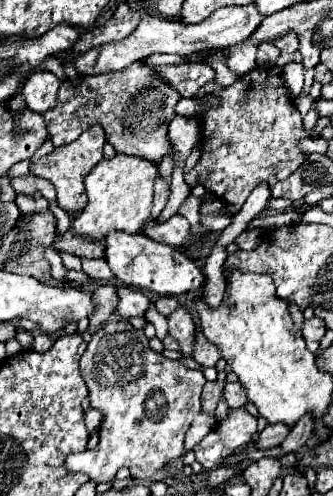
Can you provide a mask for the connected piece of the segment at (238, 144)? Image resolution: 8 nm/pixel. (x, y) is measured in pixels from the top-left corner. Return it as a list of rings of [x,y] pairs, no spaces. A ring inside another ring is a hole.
[[[290,30],[288,34],[274,40],[274,46],[280,48],[280,58],[276,66],[268,66],[268,70],[252,70],[244,78],[238,78],[236,84],[228,90],[220,90],[216,82],[200,88],[196,98],[204,94],[218,94],[222,104],[218,108],[208,108],[200,120],[202,124],[202,156],[198,164],[184,174],[190,186],[198,182],[216,198],[230,204],[232,212],[238,212],[246,202],[248,194],[260,182],[268,182],[274,186],[278,180],[288,178],[304,162],[302,150],[296,146],[300,138],[304,138],[302,116],[296,110],[290,92],[286,90],[278,68],[292,62],[292,54],[298,50],[298,38]]]

